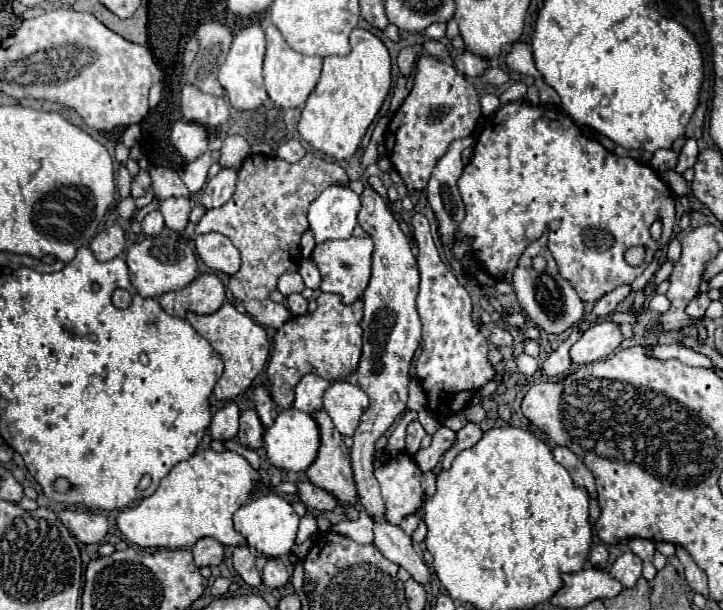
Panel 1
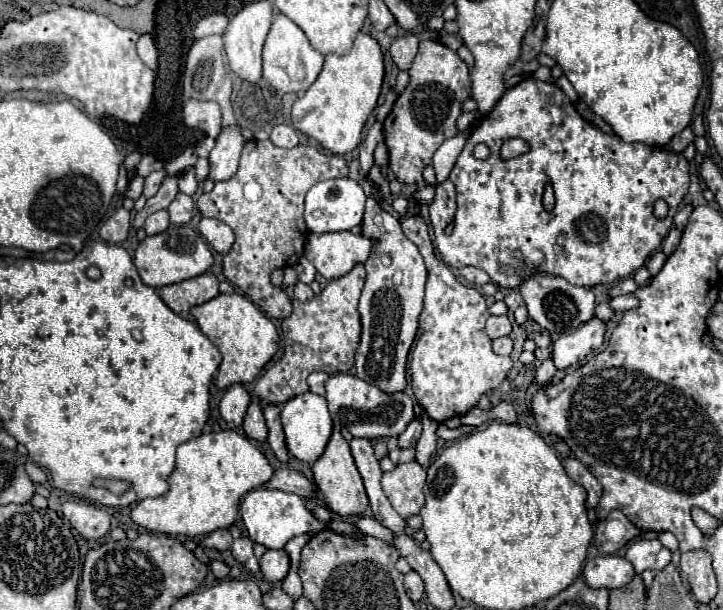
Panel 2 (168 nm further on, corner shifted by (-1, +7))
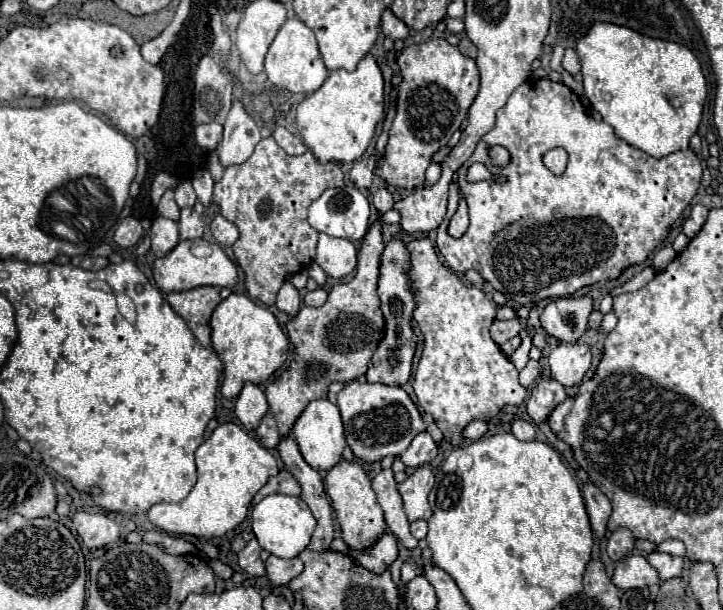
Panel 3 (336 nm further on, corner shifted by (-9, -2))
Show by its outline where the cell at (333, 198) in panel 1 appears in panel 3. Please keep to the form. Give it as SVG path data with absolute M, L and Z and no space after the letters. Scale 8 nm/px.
M355 187L327 189L309 207L309 223L319 233L351 241L363 239L369 221L369 201Z

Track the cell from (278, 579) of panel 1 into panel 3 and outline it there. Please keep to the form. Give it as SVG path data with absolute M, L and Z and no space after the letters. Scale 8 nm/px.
M271 555L265 561L265 567L267 567L267 579L273 585L287 585L293 577L297 577L303 571L303 561L299 557L281 559L281 557Z

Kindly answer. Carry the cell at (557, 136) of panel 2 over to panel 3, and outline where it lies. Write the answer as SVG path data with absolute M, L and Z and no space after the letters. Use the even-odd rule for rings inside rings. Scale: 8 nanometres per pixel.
M529 79L519 85L507 105L497 111L495 127L479 141L475 153L461 171L457 171L457 187L469 205L471 223L467 233L461 239L453 239L447 229L439 229L437 247L455 273L463 275L469 269L477 269L485 281L519 305L531 305L551 297L567 297L599 281L619 279L625 269L641 265L649 253L665 241L671 225L695 197L699 183L701 161L693 149L655 159L619 139L607 123L591 119L579 97L563 83ZM491 145L503 145L509 151L509 165L499 167L491 163ZM555 147L563 147L569 153L567 169L559 177L555 177L541 161L543 153ZM475 161L483 163L491 173L507 175L507 183L469 183L465 179L467 169Z

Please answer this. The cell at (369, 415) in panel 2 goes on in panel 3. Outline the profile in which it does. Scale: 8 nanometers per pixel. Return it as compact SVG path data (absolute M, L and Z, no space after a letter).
M351 381L345 383L343 391L337 395L337 407L341 411L349 447L353 449L355 457L367 463L379 461L387 455L399 457L411 445L413 437L425 431L425 423L421 419L419 409L401 387Z

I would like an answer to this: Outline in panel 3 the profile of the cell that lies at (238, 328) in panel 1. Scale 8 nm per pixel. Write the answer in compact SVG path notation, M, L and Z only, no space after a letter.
M231 293L227 299L223 299L213 311L209 327L211 345L225 365L225 379L221 385L223 397L237 397L247 381L255 385L267 381L277 369L283 367L289 355L287 335L281 331L273 313L267 307L249 299L247 295Z

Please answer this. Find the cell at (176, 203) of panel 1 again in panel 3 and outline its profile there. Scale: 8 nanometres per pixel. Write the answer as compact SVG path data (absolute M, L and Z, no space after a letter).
M183 207L177 223L181 239L197 239L203 235L203 221L193 207Z

